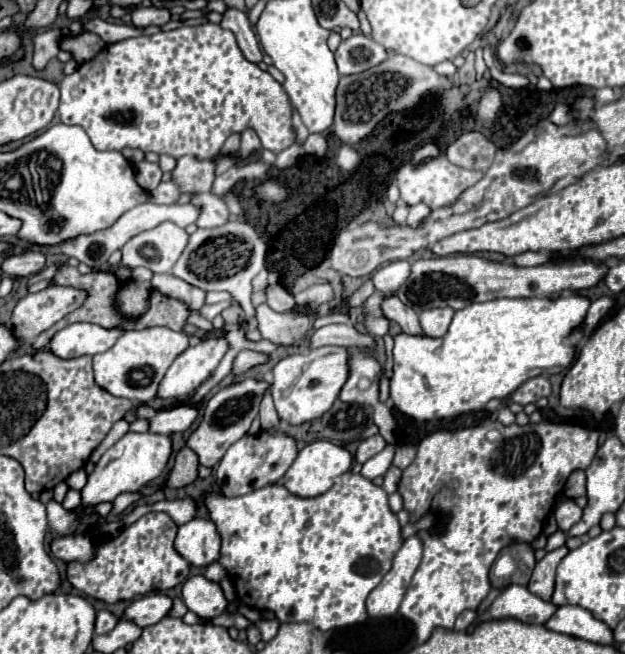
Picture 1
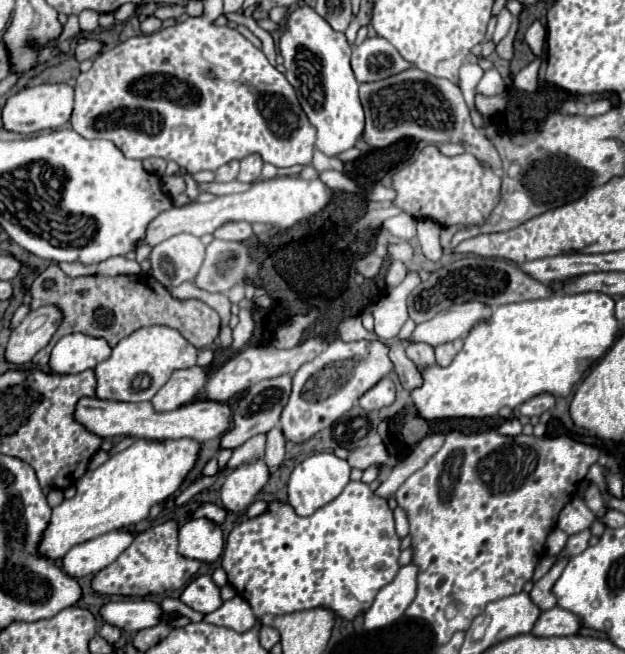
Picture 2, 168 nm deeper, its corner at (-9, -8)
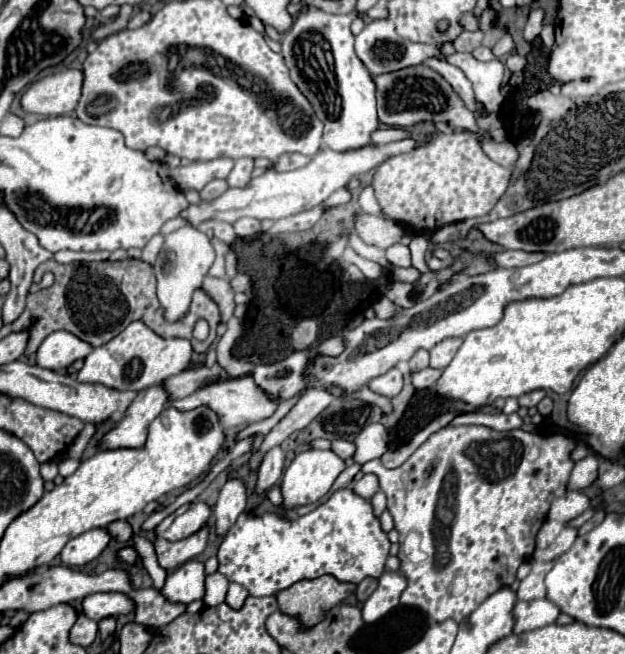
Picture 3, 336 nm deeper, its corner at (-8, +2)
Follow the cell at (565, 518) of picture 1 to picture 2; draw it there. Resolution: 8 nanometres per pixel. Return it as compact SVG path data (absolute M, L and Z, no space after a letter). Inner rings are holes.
M574 498L572 502L568 502L568 506L564 506L564 510L560 512L558 518L558 528L564 530L566 534L578 534L586 528L590 528L590 524L594 522L594 514L592 510L586 506L586 502L582 498Z

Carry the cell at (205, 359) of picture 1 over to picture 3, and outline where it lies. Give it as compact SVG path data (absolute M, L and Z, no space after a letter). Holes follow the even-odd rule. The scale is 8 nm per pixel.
M163 382L153 384L137 394L135 402L121 416L117 426L105 434L101 448L139 448L145 444L147 426L167 402L167 392L163 392Z

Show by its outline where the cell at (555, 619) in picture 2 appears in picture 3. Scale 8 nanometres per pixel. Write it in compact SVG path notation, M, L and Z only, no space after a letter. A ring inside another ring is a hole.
M531 600L531 602L517 602L515 604L515 634L521 634L523 630L537 630L543 626L549 626L559 616L559 606L551 604L551 600Z

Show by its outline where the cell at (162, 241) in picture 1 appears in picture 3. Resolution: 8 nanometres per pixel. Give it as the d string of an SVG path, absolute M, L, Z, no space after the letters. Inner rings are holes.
M187 224L165 236L163 248L155 262L155 274L157 274L157 296L159 296L161 306L165 308L167 320L177 320L187 312L193 290L201 288L201 282L203 282L209 266L213 264L213 260L215 260L213 246L211 246L207 234L199 232L197 228Z

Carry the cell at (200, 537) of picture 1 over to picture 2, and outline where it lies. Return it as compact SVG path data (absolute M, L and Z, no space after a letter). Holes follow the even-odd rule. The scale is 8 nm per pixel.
M192 518L178 530L178 552L186 558L216 562L224 548L224 536L216 522Z

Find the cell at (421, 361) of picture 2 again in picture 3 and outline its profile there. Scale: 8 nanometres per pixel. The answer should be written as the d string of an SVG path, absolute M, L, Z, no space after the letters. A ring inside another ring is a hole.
M419 350L419 352L415 352L415 356L409 360L409 368L411 368L411 372L415 372L415 370L423 370L423 368L427 368L429 366L429 352L427 350Z

